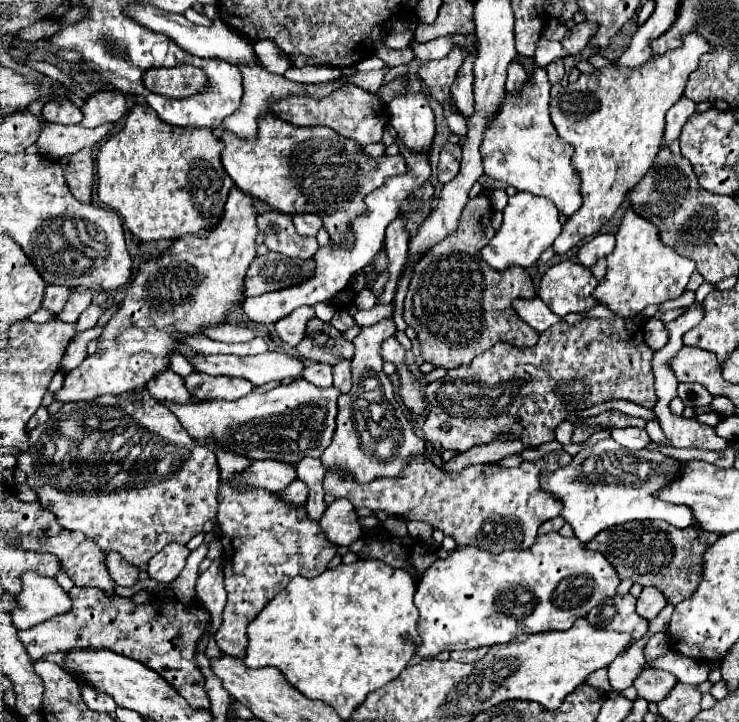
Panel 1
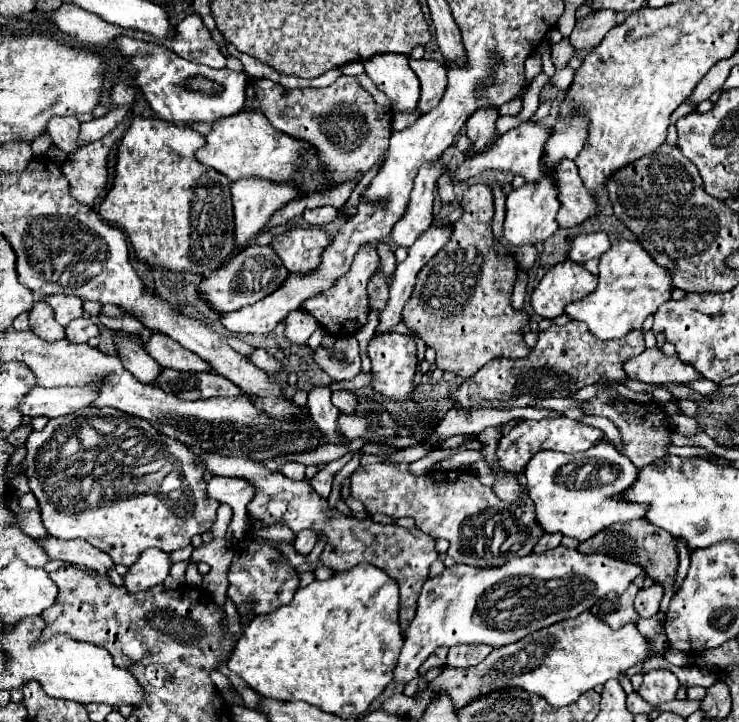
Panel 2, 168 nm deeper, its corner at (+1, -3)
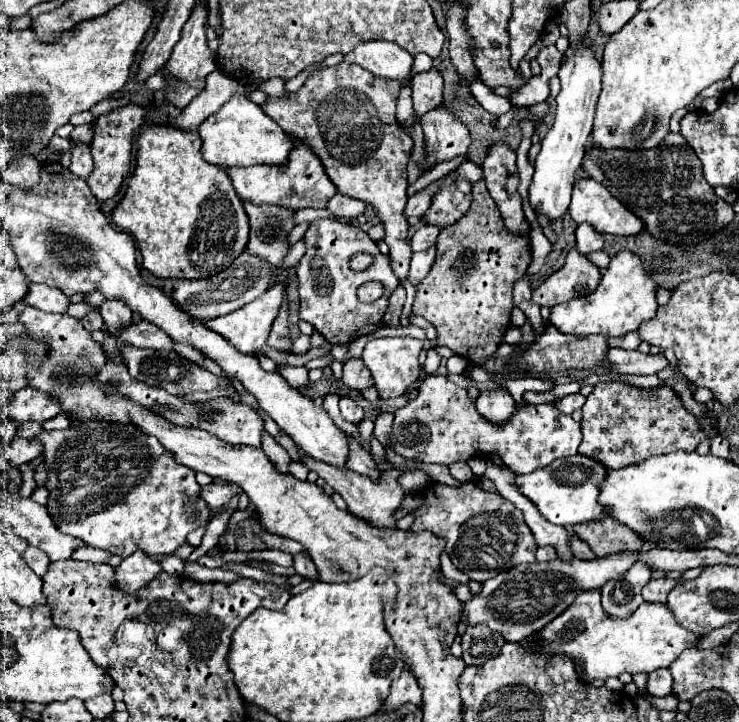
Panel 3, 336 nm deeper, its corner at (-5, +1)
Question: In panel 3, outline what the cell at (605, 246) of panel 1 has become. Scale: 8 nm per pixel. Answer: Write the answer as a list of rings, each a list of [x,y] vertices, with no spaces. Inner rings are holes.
[[[582,224],[576,228],[576,248],[580,254],[598,252],[604,248],[604,236],[590,228],[590,224]]]

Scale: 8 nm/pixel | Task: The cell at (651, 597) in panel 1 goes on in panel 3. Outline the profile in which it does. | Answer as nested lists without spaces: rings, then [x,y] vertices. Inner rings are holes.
[[[660,578],[660,580],[650,580],[644,588],[642,588],[642,598],[646,602],[658,602],[658,604],[666,604],[666,596],[668,592],[676,586],[676,580],[670,578]]]

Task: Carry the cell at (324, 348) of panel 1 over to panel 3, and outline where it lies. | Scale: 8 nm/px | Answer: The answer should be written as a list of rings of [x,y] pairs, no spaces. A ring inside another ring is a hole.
[[[350,358],[344,362],[344,372],[342,372],[342,382],[350,390],[364,390],[372,386],[372,376],[370,370],[364,366],[362,358]]]

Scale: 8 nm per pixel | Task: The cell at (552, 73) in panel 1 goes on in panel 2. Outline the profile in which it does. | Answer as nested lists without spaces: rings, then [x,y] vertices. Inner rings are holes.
[[[562,38],[558,44],[552,46],[552,60],[554,60],[554,66],[560,70],[568,64],[568,60],[572,58],[574,54],[574,48],[570,46],[570,40],[568,38]]]

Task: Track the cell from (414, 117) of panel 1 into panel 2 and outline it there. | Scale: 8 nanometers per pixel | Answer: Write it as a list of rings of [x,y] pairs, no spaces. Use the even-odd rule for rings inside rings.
[[[380,54],[364,60],[364,72],[390,100],[394,110],[416,110],[420,98],[420,82],[408,66],[408,56]]]

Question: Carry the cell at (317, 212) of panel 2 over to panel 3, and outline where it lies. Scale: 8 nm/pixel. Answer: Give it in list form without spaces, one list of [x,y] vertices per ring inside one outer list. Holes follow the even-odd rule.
[[[336,194],[328,200],[328,206],[326,206],[336,218],[344,218],[344,220],[354,220],[360,212],[364,212],[364,204],[360,200],[354,200],[354,198],[348,198],[344,194]]]

